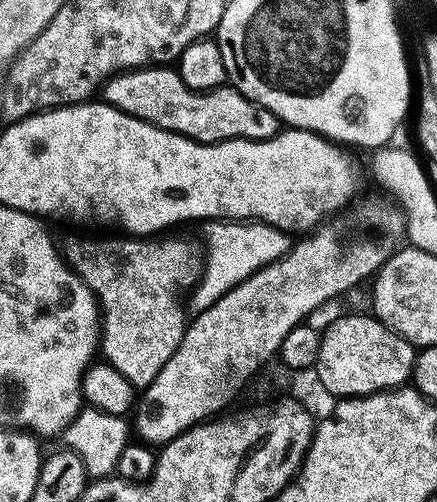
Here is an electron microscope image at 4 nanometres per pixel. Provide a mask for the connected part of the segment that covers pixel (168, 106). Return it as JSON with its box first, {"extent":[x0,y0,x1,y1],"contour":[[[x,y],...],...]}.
{"extent":[102,66,282,144],"contour":[[[145,66],[121,72],[103,85],[102,100],[147,124],[197,140],[199,144],[217,144],[223,140],[269,140],[282,131],[282,122],[273,112],[266,110],[266,106],[258,102],[248,100],[238,89],[225,86],[211,88],[209,92],[195,92],[182,82],[179,71],[172,66]]]}

